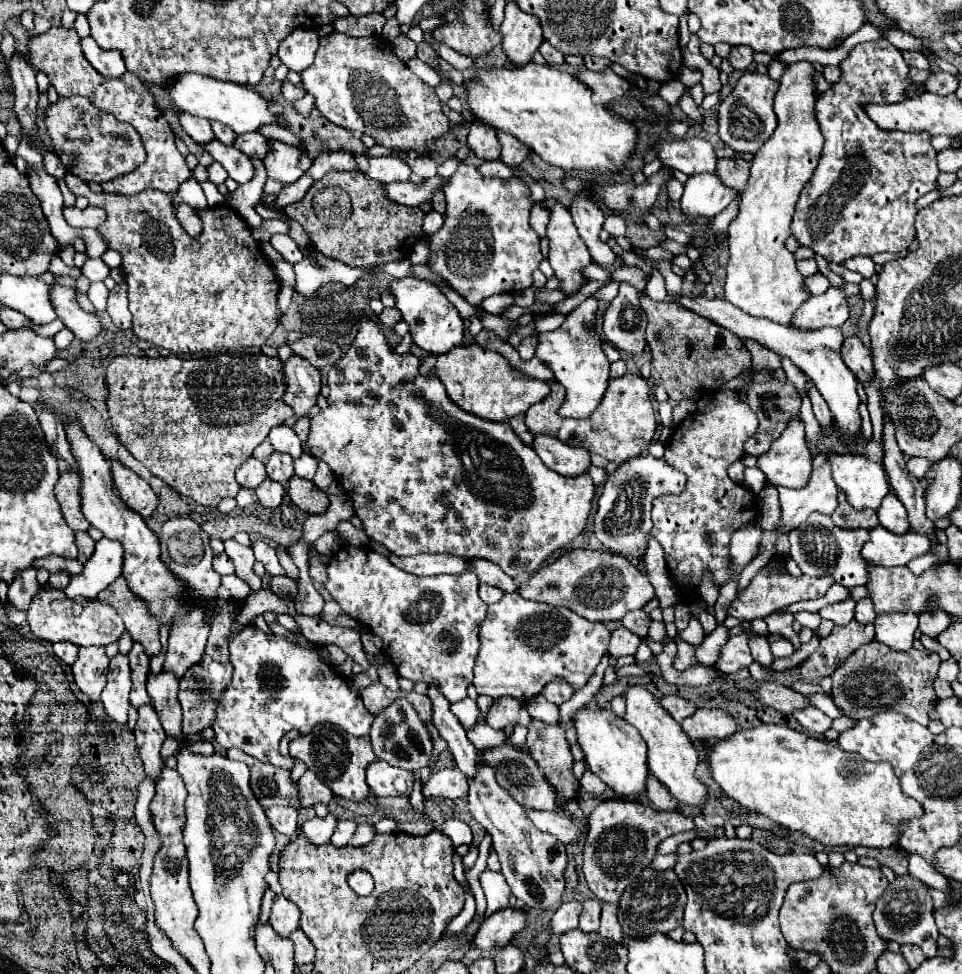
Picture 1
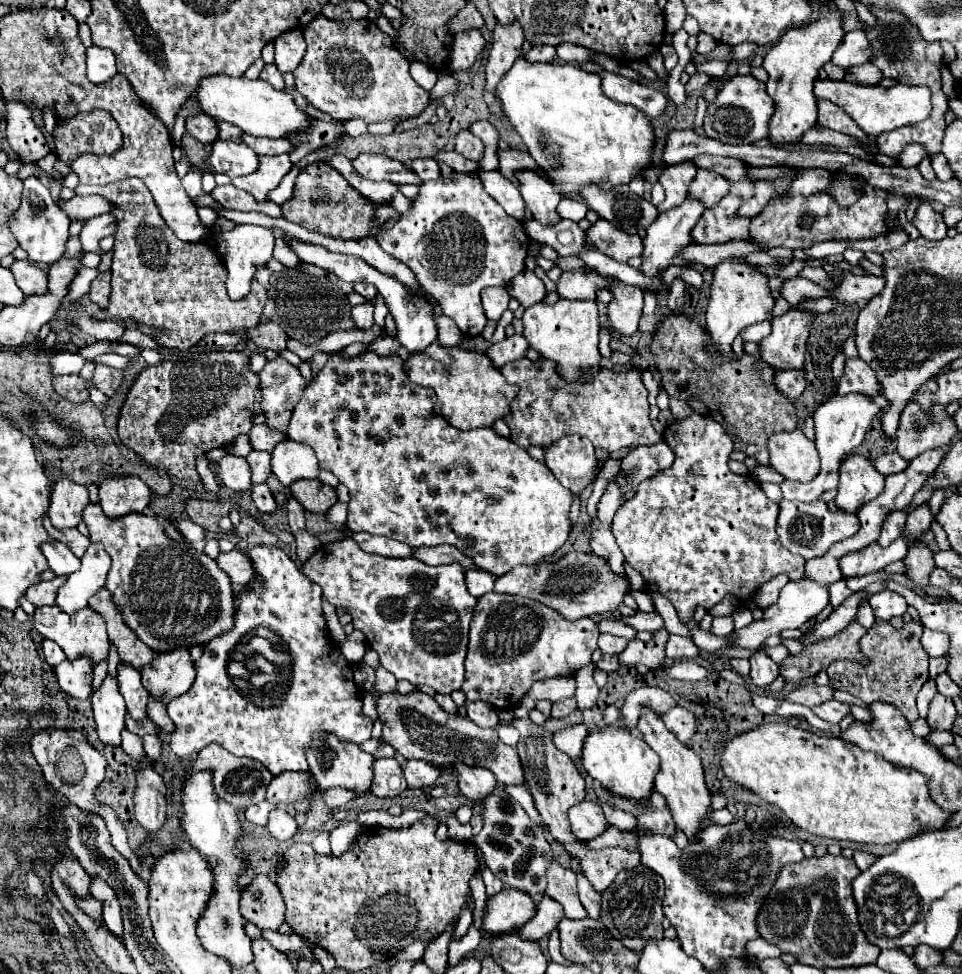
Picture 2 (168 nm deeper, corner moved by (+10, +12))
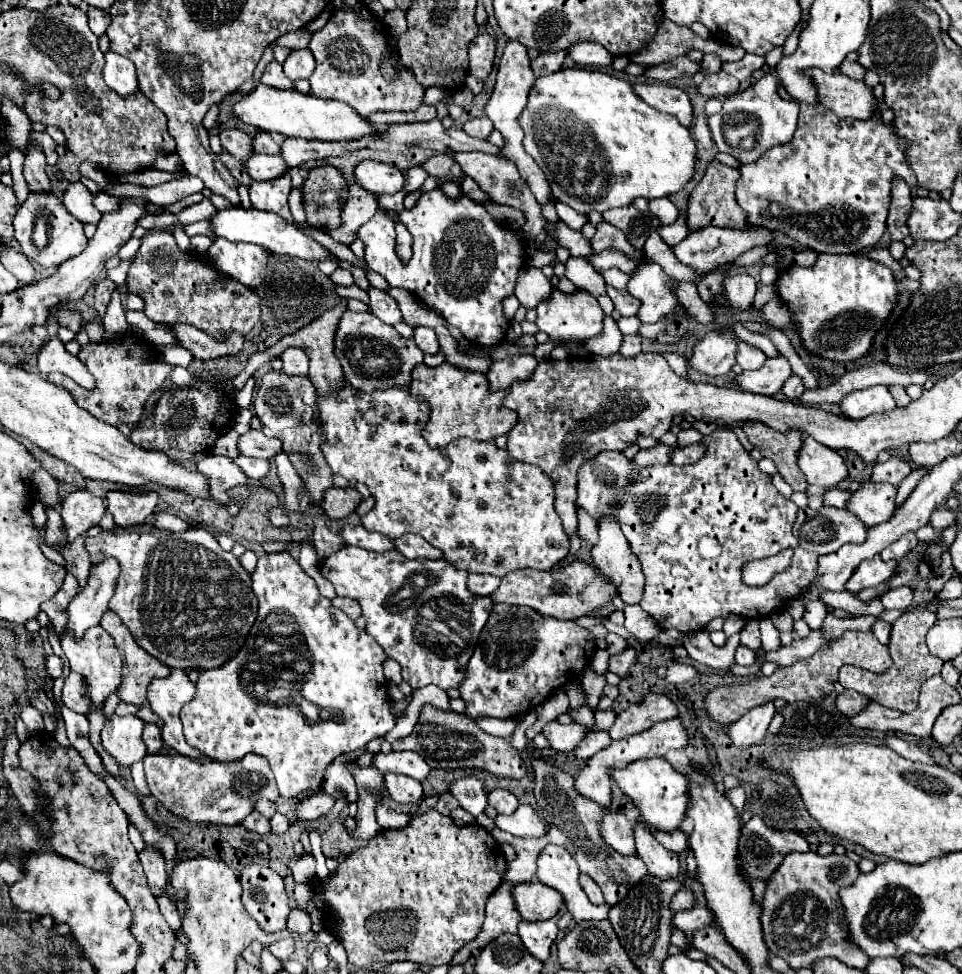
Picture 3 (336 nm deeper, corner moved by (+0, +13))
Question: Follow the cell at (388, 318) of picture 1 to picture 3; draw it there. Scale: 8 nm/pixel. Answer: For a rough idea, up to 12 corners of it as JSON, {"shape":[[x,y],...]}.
{"shape":[[345,310],[335,354],[363,392],[407,386],[423,352]]}

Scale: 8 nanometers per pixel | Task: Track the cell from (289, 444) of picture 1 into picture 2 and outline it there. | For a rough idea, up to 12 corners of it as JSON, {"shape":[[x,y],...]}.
{"shape":[[253,425],[249,441],[255,451],[271,453],[285,435],[267,425]]}

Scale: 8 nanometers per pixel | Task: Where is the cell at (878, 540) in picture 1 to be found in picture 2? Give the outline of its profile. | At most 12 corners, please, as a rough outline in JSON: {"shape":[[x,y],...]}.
{"shape":[[895,539],[887,549],[879,543],[841,559],[843,577],[883,571],[907,555],[907,541]]}

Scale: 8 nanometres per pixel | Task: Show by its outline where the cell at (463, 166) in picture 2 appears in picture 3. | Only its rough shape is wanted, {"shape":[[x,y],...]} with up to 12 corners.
{"shape":[[447,154],[431,156],[423,168],[440,182],[459,186],[465,177]]}

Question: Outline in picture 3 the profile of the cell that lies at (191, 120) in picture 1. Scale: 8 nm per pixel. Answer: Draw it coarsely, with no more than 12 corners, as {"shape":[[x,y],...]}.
{"shape":[[239,128],[219,130],[223,148],[237,160],[253,154],[251,136]]}

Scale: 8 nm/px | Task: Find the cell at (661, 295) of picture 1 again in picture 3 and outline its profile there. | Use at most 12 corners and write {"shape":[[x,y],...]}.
{"shape":[[619,318],[623,334],[637,334],[643,324],[639,318]]}

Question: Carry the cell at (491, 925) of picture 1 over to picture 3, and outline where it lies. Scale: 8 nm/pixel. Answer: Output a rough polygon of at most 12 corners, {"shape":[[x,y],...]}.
{"shape":[[541,882],[515,884],[511,896],[527,922],[549,920],[561,894]]}

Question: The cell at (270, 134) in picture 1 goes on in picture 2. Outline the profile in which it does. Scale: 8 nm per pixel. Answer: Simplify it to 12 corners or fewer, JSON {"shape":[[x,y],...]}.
{"shape":[[317,121],[305,137],[289,137],[297,147],[289,157],[299,163],[307,153],[345,133],[343,121]]}

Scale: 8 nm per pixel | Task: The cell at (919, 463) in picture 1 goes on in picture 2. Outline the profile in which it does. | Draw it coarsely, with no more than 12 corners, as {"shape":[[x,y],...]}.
{"shape":[[897,453],[877,457],[873,465],[883,475],[903,471],[909,463]]}

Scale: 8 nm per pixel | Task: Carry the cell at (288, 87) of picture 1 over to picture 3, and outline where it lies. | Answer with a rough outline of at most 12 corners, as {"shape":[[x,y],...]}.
{"shape":[[275,60],[265,68],[261,82],[289,90],[293,82]]}

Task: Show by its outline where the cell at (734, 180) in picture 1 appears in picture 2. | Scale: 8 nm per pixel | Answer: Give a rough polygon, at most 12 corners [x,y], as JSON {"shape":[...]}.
{"shape":[[699,171],[687,195],[711,209],[729,191],[713,171]]}

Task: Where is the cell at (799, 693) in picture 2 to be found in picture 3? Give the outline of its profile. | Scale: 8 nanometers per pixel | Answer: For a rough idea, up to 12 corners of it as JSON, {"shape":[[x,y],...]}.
{"shape":[[855,690],[835,698],[835,706],[845,716],[857,714],[869,700]]}

